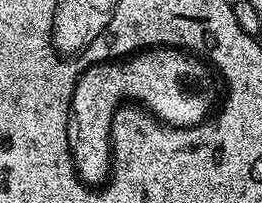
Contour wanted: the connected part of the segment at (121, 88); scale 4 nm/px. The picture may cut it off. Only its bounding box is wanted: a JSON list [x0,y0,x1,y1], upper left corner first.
[66,47,220,178]

